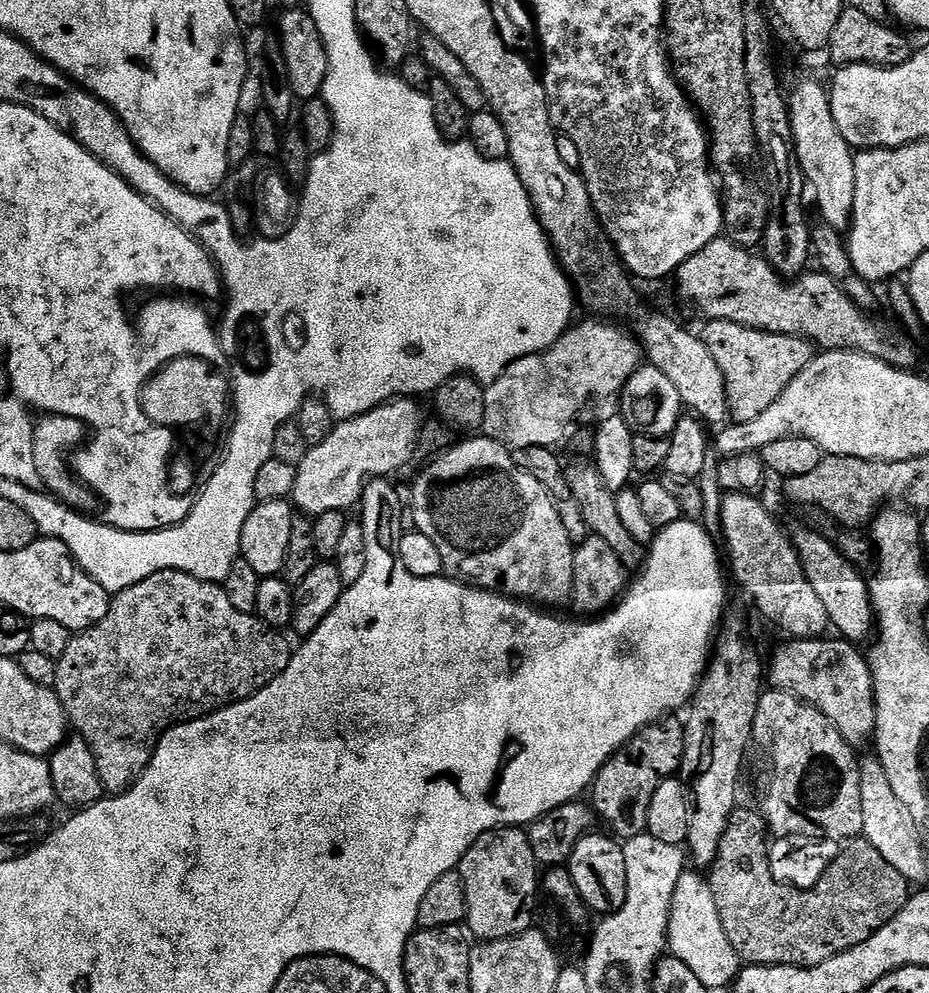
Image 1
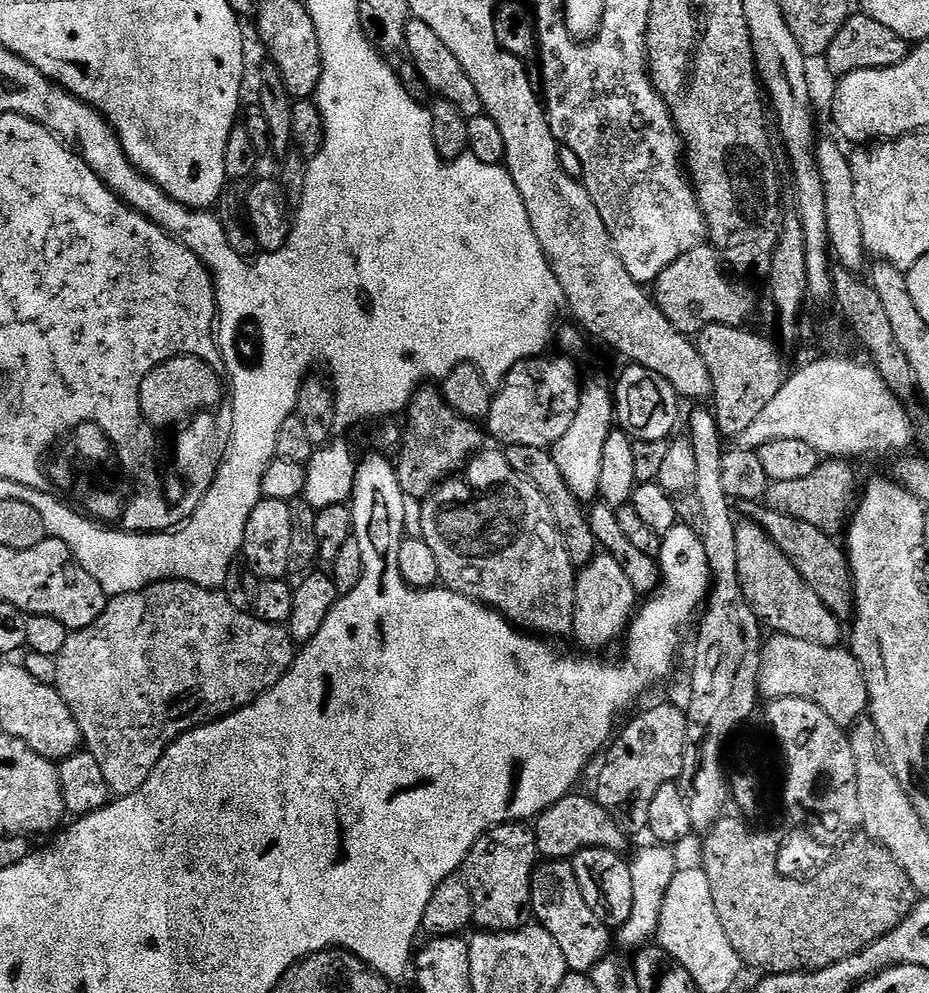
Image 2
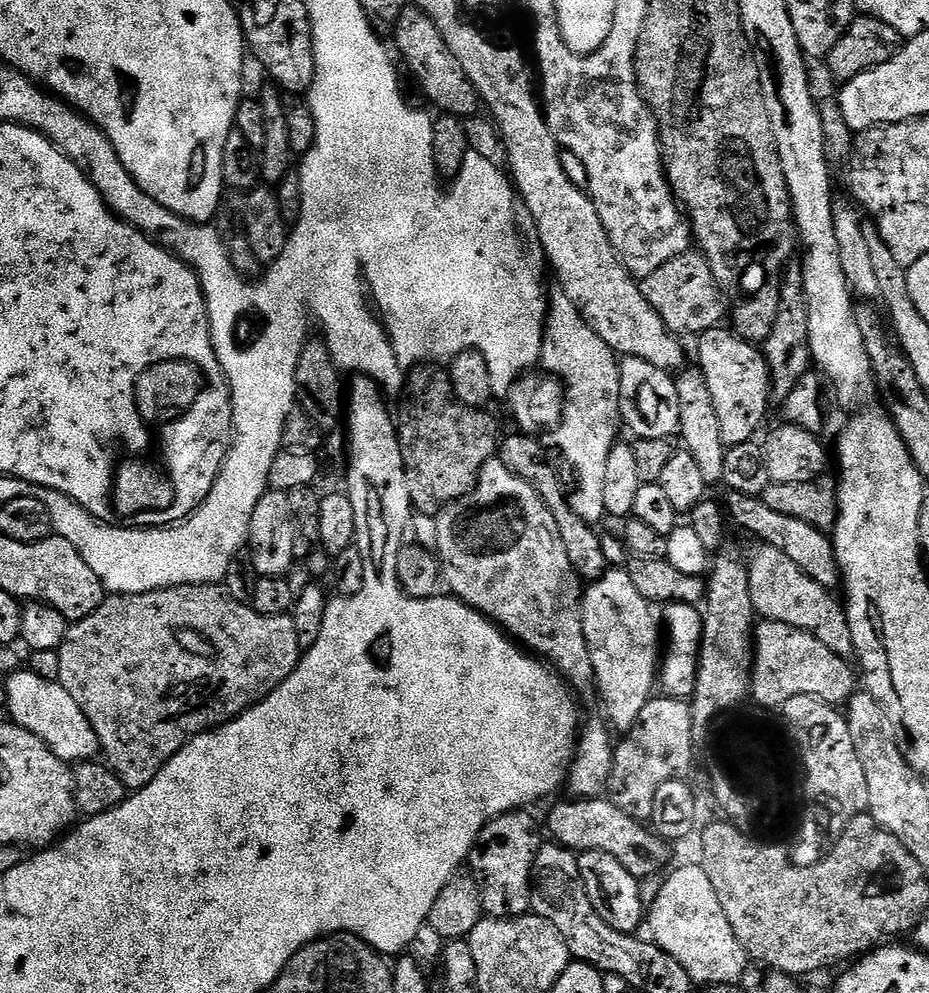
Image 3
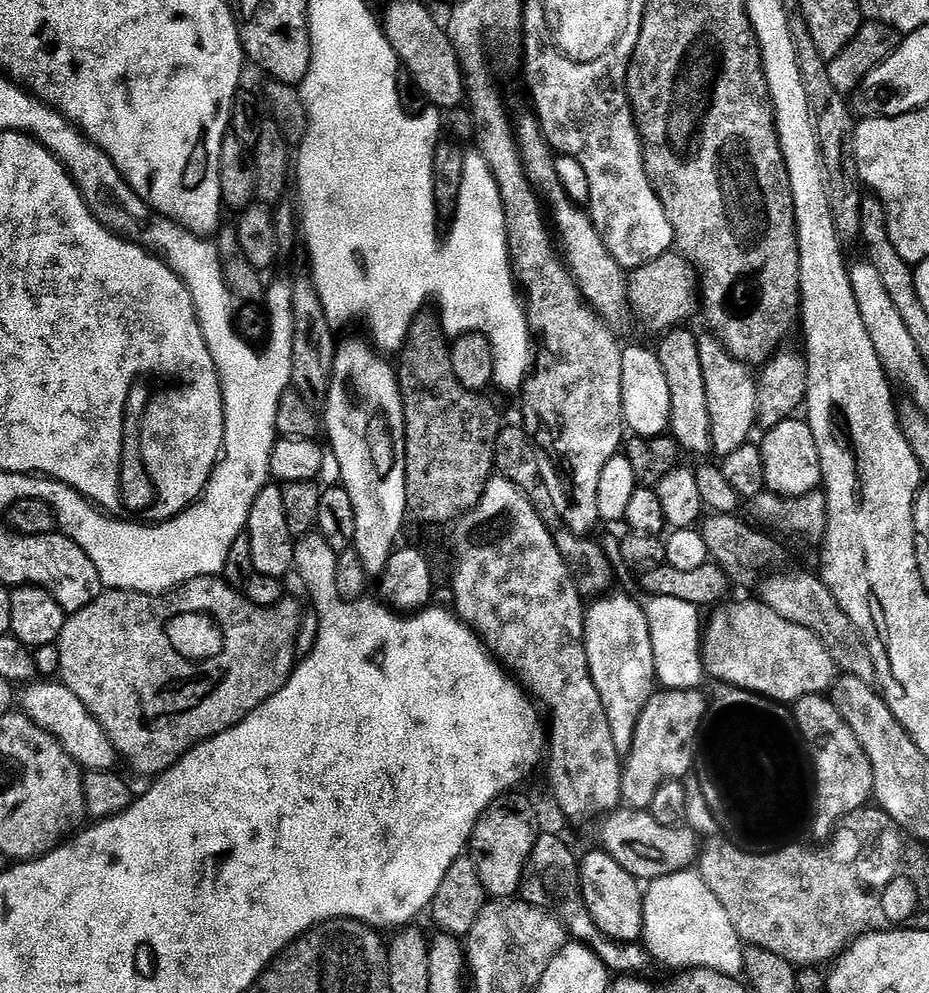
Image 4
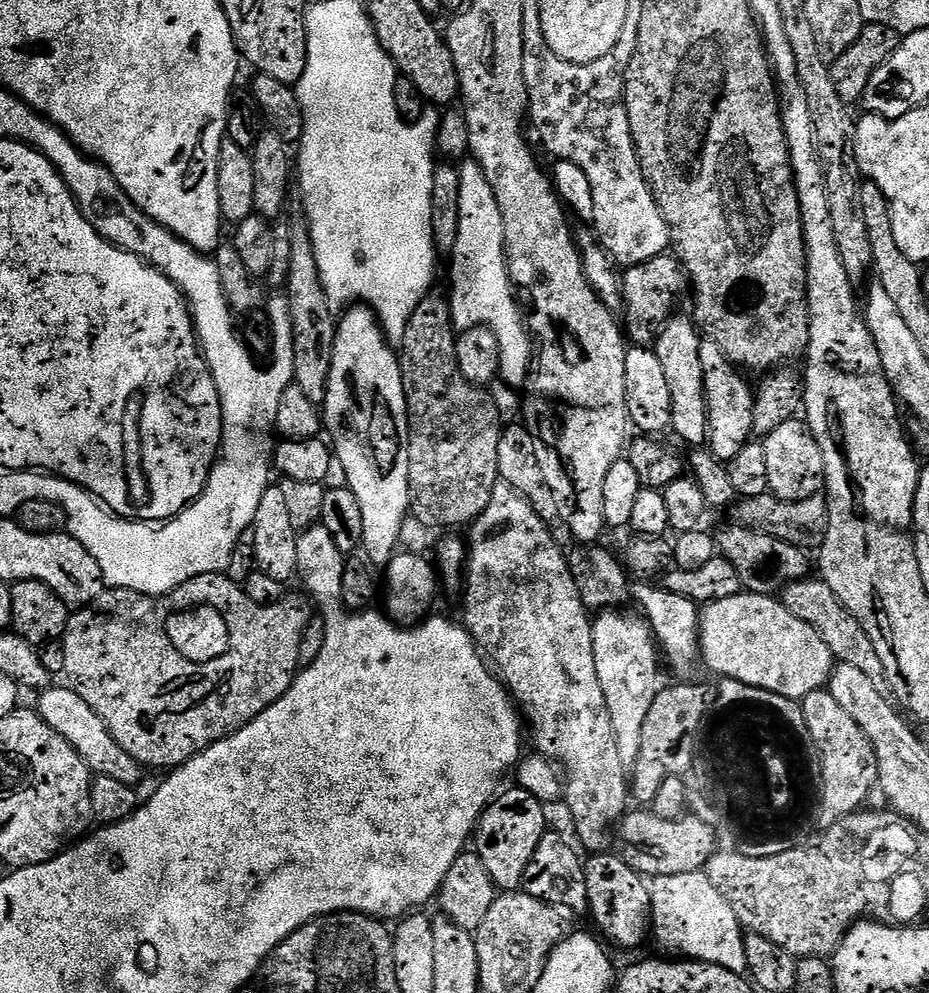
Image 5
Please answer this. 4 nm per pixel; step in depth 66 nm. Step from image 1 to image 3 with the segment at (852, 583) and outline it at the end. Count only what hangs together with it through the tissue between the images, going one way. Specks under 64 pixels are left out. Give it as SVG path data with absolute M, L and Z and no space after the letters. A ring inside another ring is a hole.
M728 492L728 508L726 504L726 516L732 520L744 532L757 536L757 541L774 546L790 558L790 562L797 564L814 582L818 582L823 588L836 590L841 587L840 563L836 557L836 546L833 537L822 531L821 528L810 526L810 522L801 522L798 518L790 518L786 514L778 514L770 510L766 502L759 496L750 494L738 494Z

